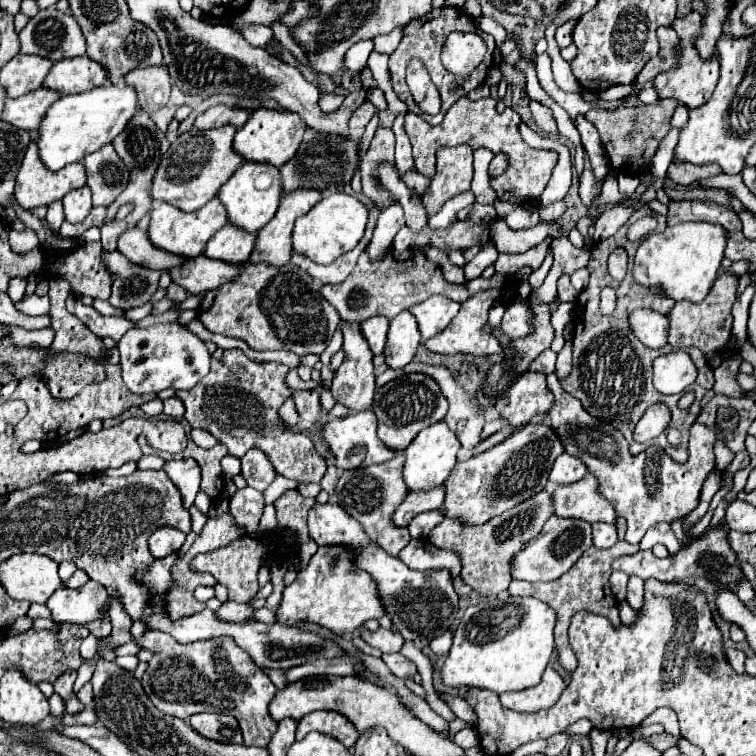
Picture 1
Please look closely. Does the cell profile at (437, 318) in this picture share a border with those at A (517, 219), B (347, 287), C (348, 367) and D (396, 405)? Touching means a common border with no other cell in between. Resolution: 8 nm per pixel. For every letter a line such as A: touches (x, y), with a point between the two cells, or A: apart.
A: apart
B: touches (434, 295)
C: apart
D: apart

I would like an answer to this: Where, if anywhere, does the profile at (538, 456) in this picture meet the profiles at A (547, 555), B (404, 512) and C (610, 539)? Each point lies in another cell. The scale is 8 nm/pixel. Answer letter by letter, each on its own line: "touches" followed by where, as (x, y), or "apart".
A: apart
B: touches (444, 497)
C: apart

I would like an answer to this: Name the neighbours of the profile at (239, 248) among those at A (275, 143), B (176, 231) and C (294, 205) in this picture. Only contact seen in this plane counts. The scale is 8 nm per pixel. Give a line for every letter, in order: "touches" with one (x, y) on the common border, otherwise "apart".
A: apart
B: touches (213, 235)
C: touches (253, 247)

